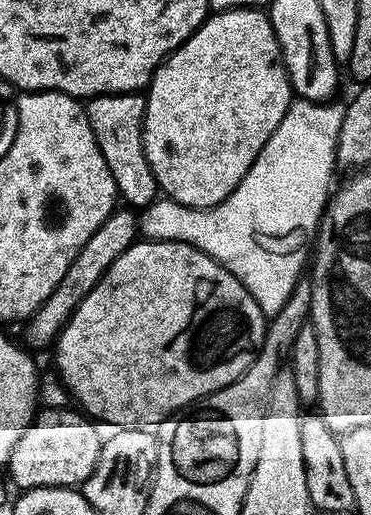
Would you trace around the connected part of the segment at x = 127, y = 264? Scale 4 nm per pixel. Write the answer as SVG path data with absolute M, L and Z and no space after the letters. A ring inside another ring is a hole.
M146 239L135 241L124 253L120 253L120 257L116 257L116 261L112 261L102 280L92 289L92 293L88 293L88 297L84 297L84 301L80 301L68 322L62 326L62 332L58 334L52 352L54 351L54 363L58 366L58 375L62 378L63 385L70 390L71 397L79 403L77 406L87 416L94 421L103 419L104 422L111 423L114 429L129 429L145 424L145 419L151 423L150 425L157 425L179 409L189 408L213 391L241 379L250 370L254 356L266 342L267 322L267 316L263 315L260 305L256 305L252 293L248 293L241 281L232 273L228 273L228 269L224 269L212 257L187 243Z

